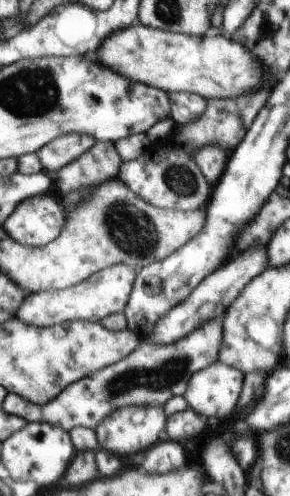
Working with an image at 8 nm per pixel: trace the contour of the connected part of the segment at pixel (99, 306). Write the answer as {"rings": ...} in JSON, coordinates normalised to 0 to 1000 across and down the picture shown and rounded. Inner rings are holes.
{"rings":[[[400,532],[334,546],[276,571],[228,583],[172,583],[97,595],[62,621],[55,641],[141,661],[193,659],[248,645],[341,649],[369,635],[421,629],[445,605],[472,544],[441,532]]]}

